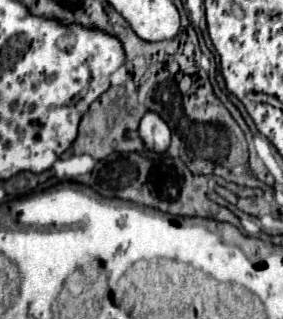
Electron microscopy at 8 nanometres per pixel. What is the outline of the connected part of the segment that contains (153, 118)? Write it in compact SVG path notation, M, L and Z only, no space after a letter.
M156 112L144 114L138 132L146 148L152 152L164 152L170 146L170 128Z

